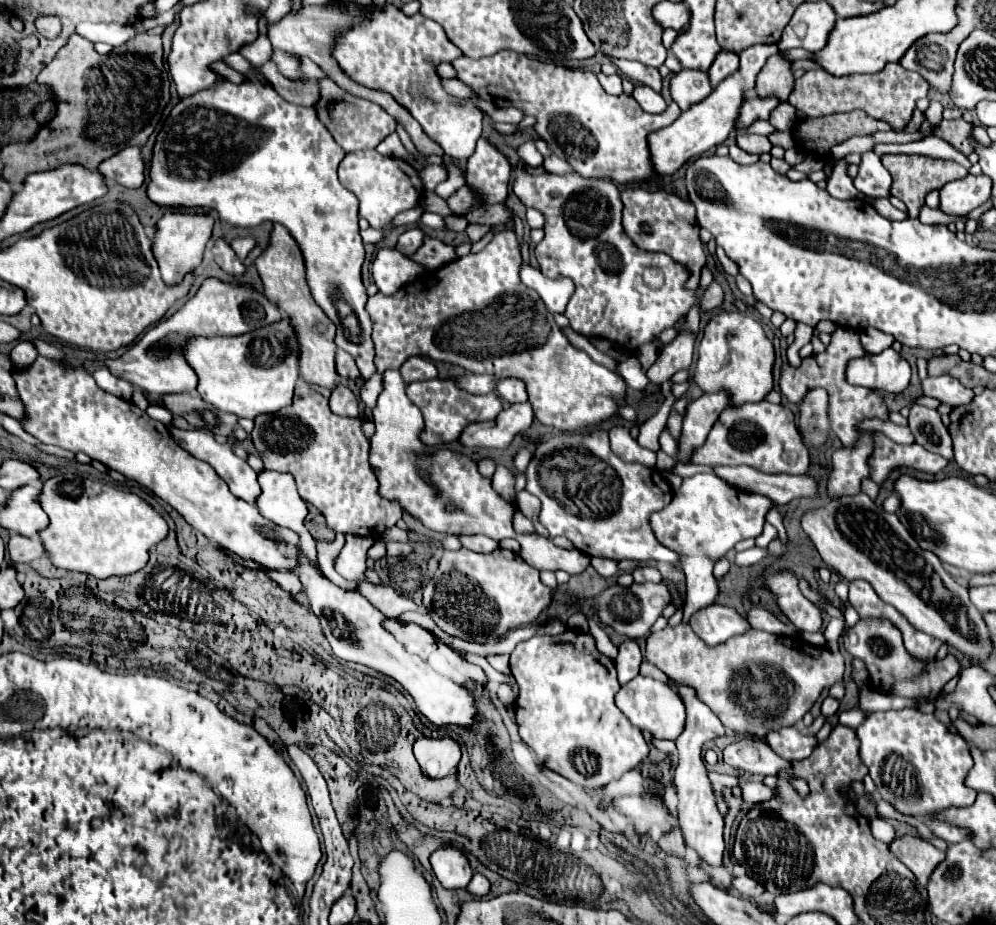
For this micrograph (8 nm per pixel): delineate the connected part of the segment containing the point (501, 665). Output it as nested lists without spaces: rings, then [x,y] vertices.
[[[492,654],[487,657],[487,661],[491,663],[493,668],[497,669],[502,673],[511,675],[511,670],[509,666],[509,655],[508,654]]]

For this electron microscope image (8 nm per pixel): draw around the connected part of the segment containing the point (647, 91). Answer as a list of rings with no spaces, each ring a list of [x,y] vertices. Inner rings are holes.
[[[645,85],[635,87],[633,97],[641,105],[641,109],[647,111],[647,113],[663,113],[665,107],[667,107],[665,101],[663,101],[663,97],[657,91],[653,91],[651,87],[645,87]]]

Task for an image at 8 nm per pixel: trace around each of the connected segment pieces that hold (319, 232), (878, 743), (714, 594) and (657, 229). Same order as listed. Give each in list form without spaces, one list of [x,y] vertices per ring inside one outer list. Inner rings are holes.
[[[255,69],[255,73],[247,77],[249,81],[243,85],[213,85],[207,91],[181,99],[171,109],[171,115],[159,131],[153,149],[151,183],[147,187],[147,195],[157,205],[171,209],[213,209],[219,213],[221,221],[239,227],[255,227],[263,221],[277,221],[285,225],[303,251],[307,265],[307,283],[311,287],[313,299],[337,325],[337,347],[351,353],[361,375],[369,379],[375,373],[375,353],[371,341],[371,321],[369,313],[365,311],[367,293],[365,287],[361,289],[361,265],[365,261],[365,249],[357,225],[359,201],[337,179],[337,165],[345,157],[345,151],[335,143],[333,135],[317,119],[315,109],[285,101],[265,81],[261,69]],[[335,293],[339,293],[353,307],[359,321],[359,331],[349,331],[347,327],[343,327],[337,307],[333,305]]]
[[[915,709],[877,711],[855,731],[861,741],[861,759],[869,767],[877,793],[901,813],[927,817],[947,807],[967,807],[975,803],[977,791],[965,785],[965,777],[973,765],[969,745],[935,715]]]
[[[699,473],[689,479],[683,479],[683,485],[675,491],[673,501],[665,509],[651,515],[651,527],[657,539],[683,557],[681,567],[687,577],[687,601],[683,609],[683,623],[687,623],[687,619],[695,611],[717,601],[719,585],[713,577],[713,561],[729,553],[741,539],[759,537],[765,525],[765,515],[771,509],[771,505],[773,501],[769,497],[763,497],[759,493],[741,493],[725,485],[715,475]]]
[[[627,187],[621,193],[623,201],[623,229],[635,241],[643,243],[641,247],[649,251],[665,251],[675,261],[691,269],[691,279],[687,281],[689,289],[699,285],[701,267],[705,265],[705,251],[699,239],[699,225],[695,219],[695,207],[689,201],[679,199],[677,195],[665,191],[647,191],[641,187]]]

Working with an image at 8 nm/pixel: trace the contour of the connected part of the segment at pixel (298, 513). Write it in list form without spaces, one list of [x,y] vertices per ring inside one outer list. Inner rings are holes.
[[[263,469],[257,475],[257,479],[259,479],[259,485],[261,485],[261,495],[255,501],[259,513],[267,521],[271,521],[279,527],[293,529],[299,537],[301,547],[305,549],[305,553],[317,565],[317,561],[315,561],[315,553],[317,553],[315,539],[309,535],[309,531],[303,525],[305,515],[307,515],[307,505],[299,497],[293,477],[287,475],[287,473]]]

